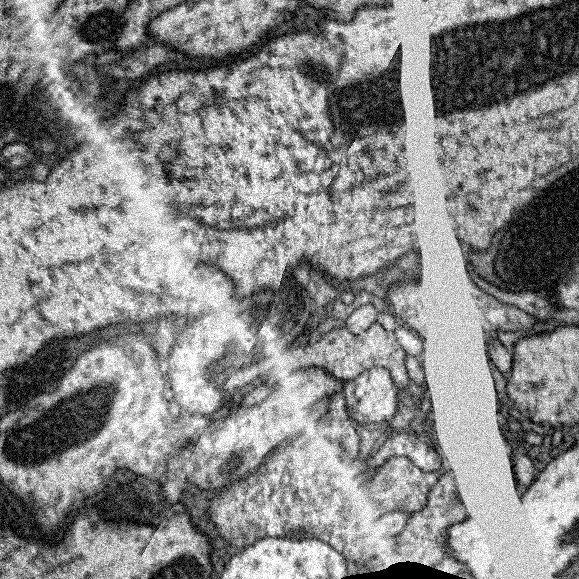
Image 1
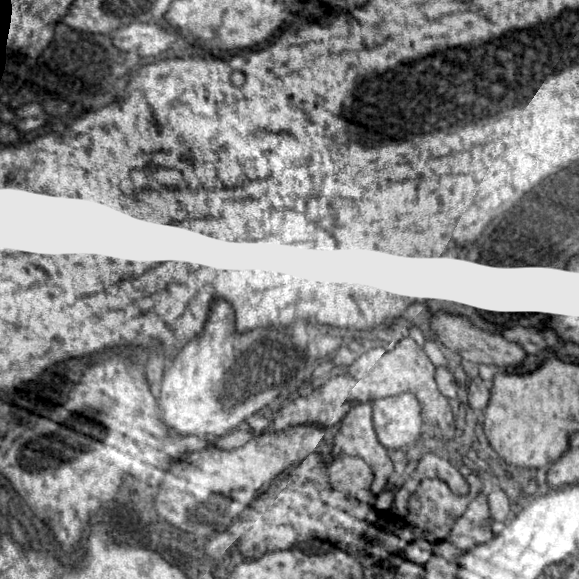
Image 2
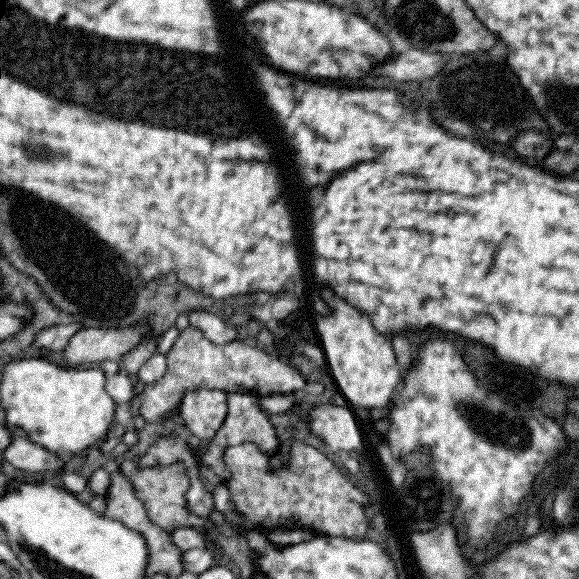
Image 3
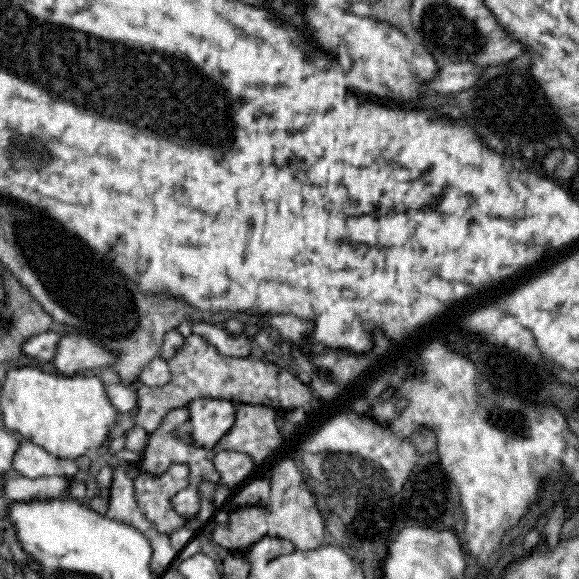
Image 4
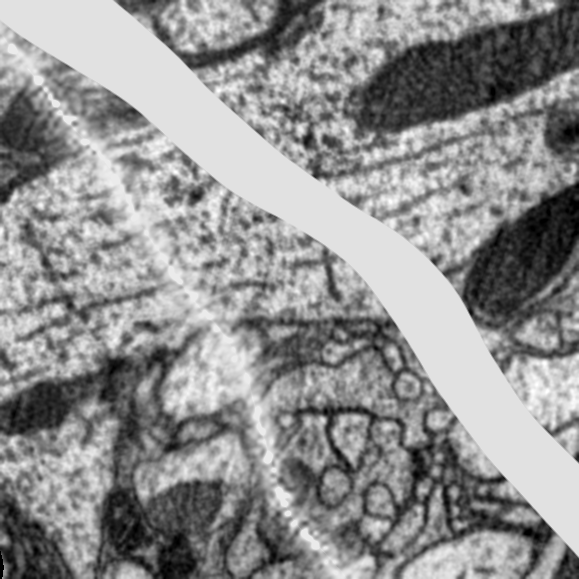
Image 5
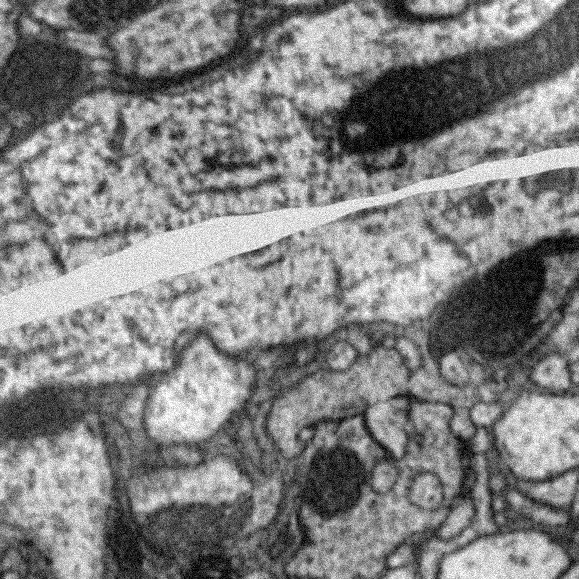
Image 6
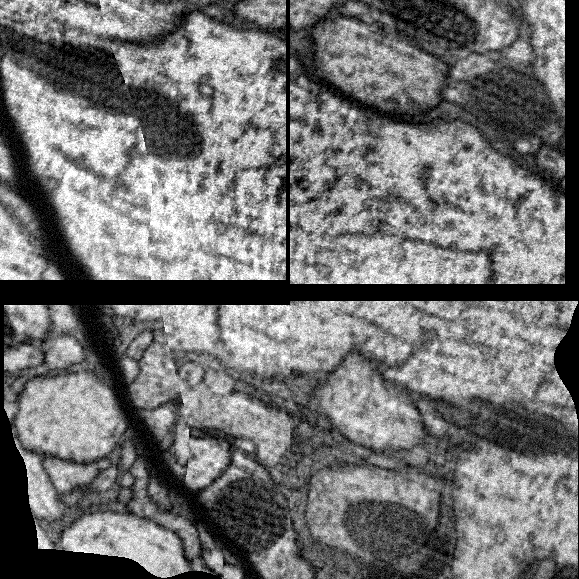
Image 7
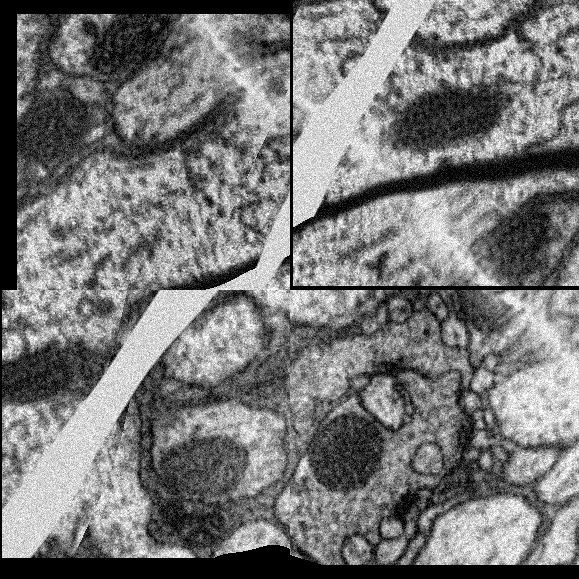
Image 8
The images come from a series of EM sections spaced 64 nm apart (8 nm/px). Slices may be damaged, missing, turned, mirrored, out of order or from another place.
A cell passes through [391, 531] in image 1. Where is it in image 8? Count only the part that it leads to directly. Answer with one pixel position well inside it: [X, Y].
[392, 527]

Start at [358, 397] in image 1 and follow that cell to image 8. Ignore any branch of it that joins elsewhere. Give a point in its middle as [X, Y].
[380, 397]

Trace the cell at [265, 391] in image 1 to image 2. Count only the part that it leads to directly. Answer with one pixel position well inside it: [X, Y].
[238, 439]

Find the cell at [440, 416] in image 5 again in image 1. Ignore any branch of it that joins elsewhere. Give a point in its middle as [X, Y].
[501, 358]

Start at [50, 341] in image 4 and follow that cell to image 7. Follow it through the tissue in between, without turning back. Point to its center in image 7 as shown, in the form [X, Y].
[25, 355]

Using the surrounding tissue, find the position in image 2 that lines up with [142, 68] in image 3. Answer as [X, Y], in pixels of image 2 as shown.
[450, 75]

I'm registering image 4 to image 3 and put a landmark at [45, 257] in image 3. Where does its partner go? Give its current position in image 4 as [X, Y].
[35, 259]

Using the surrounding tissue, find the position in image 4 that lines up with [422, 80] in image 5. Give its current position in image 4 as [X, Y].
[172, 92]

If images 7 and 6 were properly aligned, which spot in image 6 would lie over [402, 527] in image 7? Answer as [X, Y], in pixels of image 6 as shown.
[161, 532]

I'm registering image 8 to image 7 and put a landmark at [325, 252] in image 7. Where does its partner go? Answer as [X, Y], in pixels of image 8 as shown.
[244, 253]

